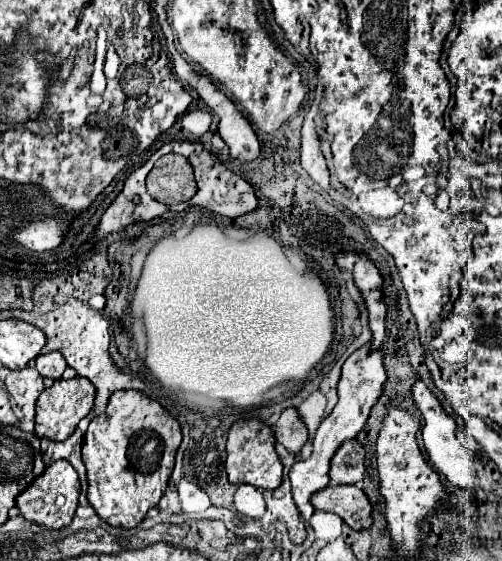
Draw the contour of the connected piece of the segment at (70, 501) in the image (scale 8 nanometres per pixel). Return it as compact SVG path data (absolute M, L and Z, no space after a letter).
M56 460L46 468L46 472L42 476L38 476L32 482L32 486L28 490L24 490L16 498L16 506L20 508L20 514L30 522L36 522L36 524L48 526L48 528L64 528L74 518L74 512L78 508L78 496L80 496L78 472L70 466L70 462Z

